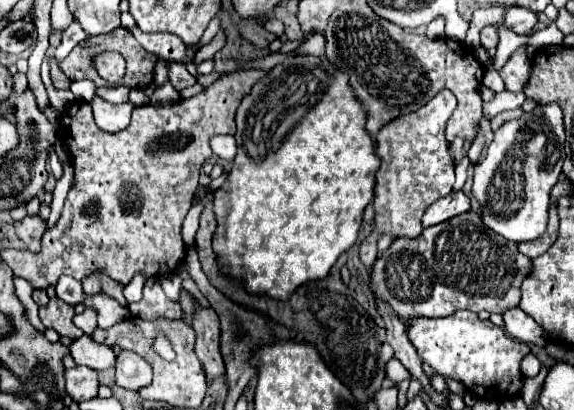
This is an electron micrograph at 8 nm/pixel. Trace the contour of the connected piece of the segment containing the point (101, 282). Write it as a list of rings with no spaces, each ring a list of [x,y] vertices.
[[[95,273],[95,275],[89,275],[83,279],[83,291],[87,295],[95,295],[95,293],[105,293],[113,299],[117,299],[121,305],[127,305],[125,297],[123,297],[123,285],[109,279],[107,275],[101,275],[101,273]]]

